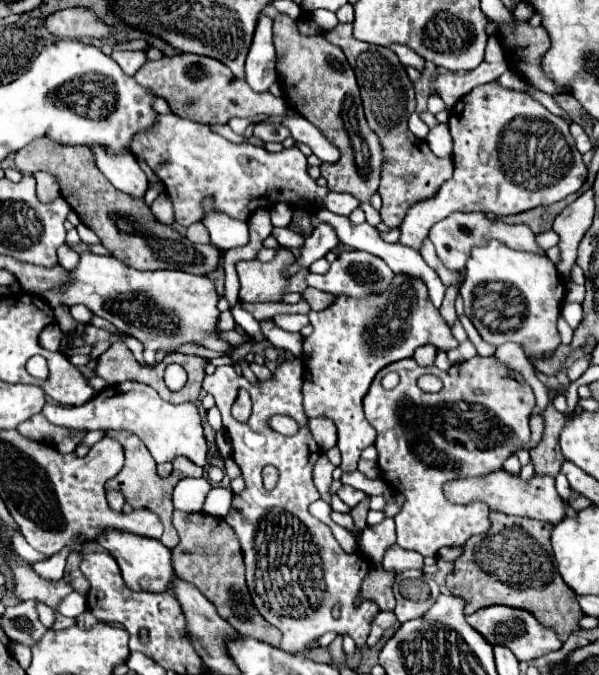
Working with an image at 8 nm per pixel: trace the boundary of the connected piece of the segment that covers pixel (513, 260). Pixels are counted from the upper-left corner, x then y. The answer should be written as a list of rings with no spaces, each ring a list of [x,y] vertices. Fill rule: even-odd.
[[[490,240],[488,246],[472,250],[466,264],[466,280],[460,292],[464,298],[466,316],[472,320],[484,342],[492,346],[502,346],[506,342],[520,344],[530,360],[550,358],[560,346],[558,318],[566,296],[566,286],[548,256],[510,250],[496,240]],[[512,316],[522,318],[520,326],[502,332],[500,328]]]

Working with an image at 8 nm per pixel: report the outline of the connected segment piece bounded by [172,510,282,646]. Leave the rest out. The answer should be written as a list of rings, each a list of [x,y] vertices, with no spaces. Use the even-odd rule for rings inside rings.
[[[176,510],[172,522],[180,536],[180,544],[172,550],[176,576],[192,582],[192,586],[196,586],[216,606],[218,614],[228,620],[240,634],[268,642],[270,646],[280,646],[282,634],[274,626],[242,626],[242,614],[254,614],[254,606],[244,578],[244,556],[240,550],[240,540],[236,538],[236,532],[228,528],[224,518],[210,514],[186,514]]]

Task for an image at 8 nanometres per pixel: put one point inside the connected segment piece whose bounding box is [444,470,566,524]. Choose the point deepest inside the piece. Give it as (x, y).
(536, 498)

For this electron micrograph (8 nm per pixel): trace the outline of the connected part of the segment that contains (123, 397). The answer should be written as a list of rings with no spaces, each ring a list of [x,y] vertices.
[[[122,382],[118,386],[108,386],[82,406],[68,408],[68,406],[58,406],[58,404],[46,404],[42,414],[46,416],[48,422],[56,426],[82,428],[82,430],[106,430],[106,428],[128,430],[146,444],[156,464],[172,462],[176,456],[184,456],[198,466],[206,464],[208,444],[206,444],[198,406],[192,402],[174,406],[162,400],[158,392],[146,384]]]

